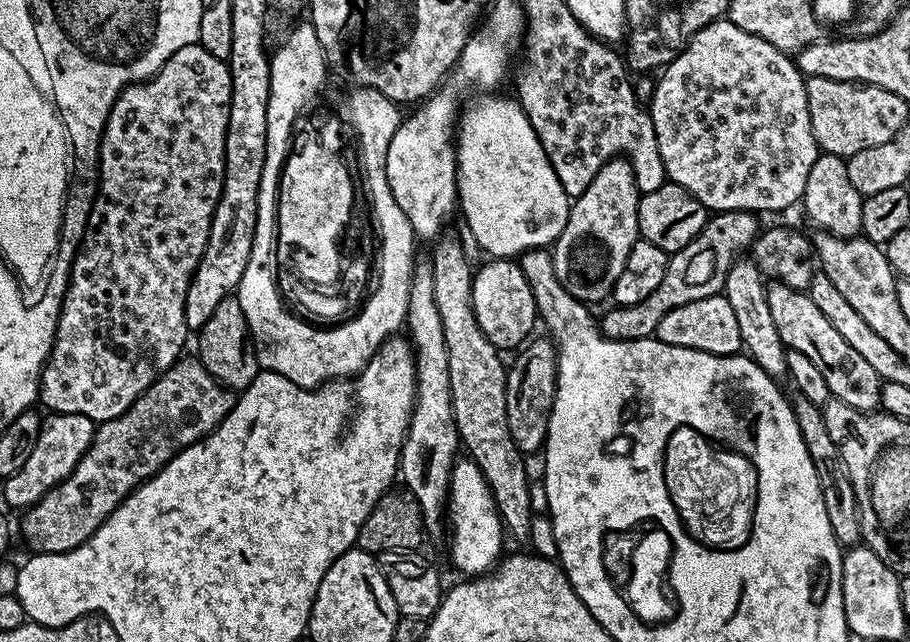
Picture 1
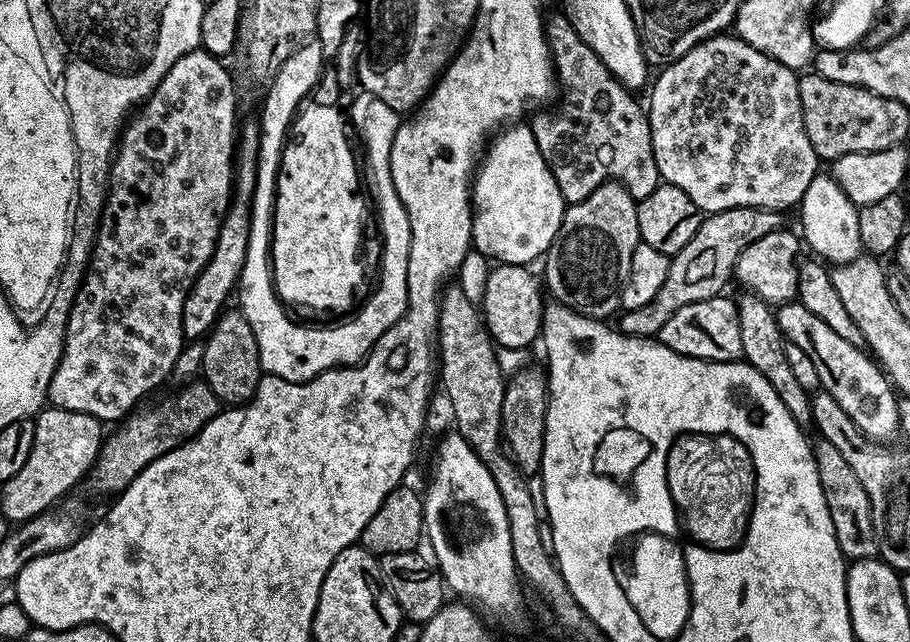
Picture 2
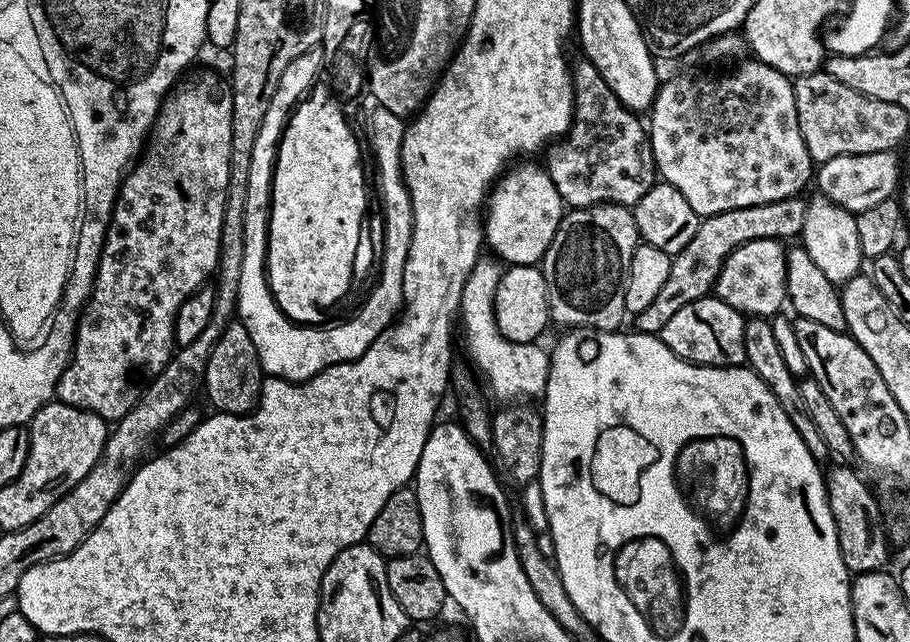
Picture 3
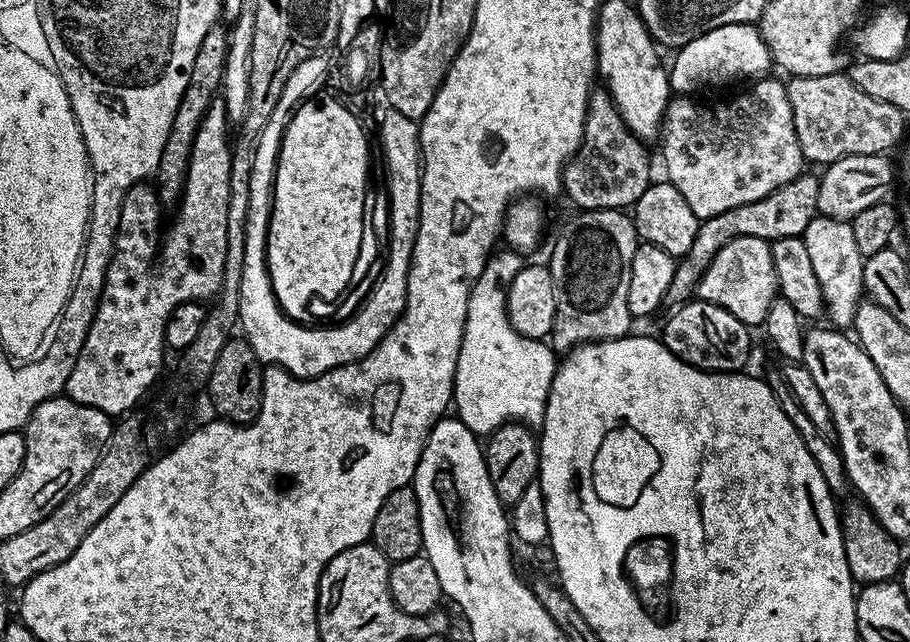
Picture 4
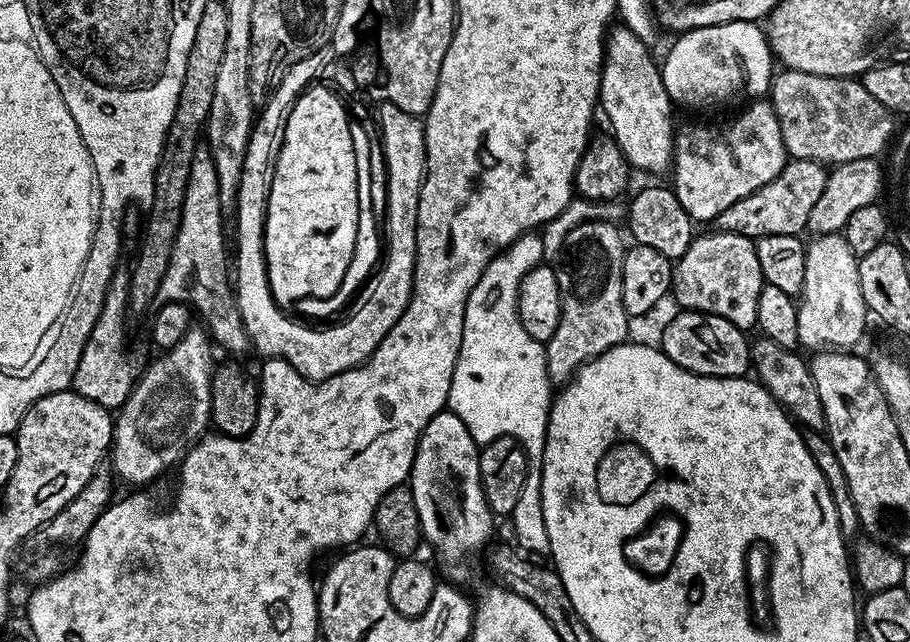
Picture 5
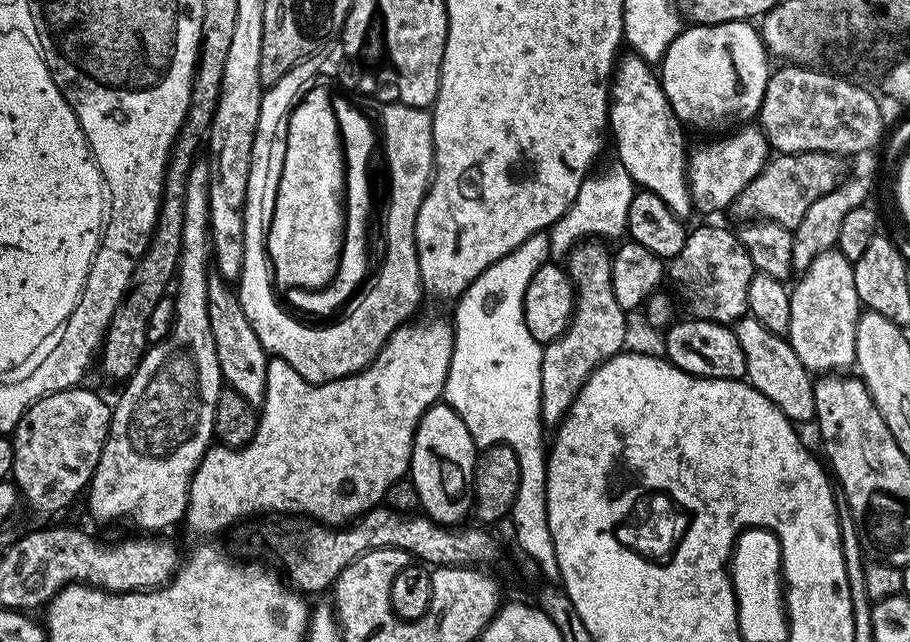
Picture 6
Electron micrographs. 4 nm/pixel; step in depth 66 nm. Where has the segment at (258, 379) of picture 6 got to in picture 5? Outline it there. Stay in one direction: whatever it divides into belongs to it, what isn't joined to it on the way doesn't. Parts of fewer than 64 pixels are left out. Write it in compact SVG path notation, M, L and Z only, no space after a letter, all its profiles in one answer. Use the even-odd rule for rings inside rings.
M201 146L196 152L196 161L192 167L192 182L186 194L182 226L178 230L170 266L166 270L166 278L162 278L162 286L156 299L160 304L168 304L171 300L183 300L194 306L199 315L201 312L208 319L207 327L210 329L211 339L217 345L220 343L228 352L244 352L249 351L250 341L248 331L244 329L237 293L235 296L231 286L228 285L224 216L226 212L220 206L218 174L214 168L212 155L207 147Z

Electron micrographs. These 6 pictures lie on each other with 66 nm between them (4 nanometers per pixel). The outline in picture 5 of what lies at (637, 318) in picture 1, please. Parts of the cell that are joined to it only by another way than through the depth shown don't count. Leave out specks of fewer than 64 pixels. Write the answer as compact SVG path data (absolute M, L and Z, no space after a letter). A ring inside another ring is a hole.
M789 159L778 178L754 190L754 194L746 194L746 198L734 202L734 206L726 206L726 210L716 216L715 227L721 232L740 232L753 238L800 236L807 229L810 210L826 188L829 173L829 169L816 160Z

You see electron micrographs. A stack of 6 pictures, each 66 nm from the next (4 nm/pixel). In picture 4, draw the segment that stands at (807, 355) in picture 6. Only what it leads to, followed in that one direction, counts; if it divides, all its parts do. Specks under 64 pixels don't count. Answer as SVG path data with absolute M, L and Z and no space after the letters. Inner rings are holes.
M817 214L804 231L806 250L810 253L810 266L814 266L814 278L818 278L826 316L837 329L844 330L855 321L856 307L862 302L864 292L864 262L854 243L854 230L847 220L833 220Z

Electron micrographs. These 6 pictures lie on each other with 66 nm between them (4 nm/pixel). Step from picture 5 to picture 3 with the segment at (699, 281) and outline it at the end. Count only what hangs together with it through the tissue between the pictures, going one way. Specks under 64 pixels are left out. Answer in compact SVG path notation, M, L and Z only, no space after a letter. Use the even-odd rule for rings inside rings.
M751 240L738 246L726 258L716 279L714 295L726 306L743 312L748 318L771 318L785 307L788 290L786 288L785 245L779 240Z

